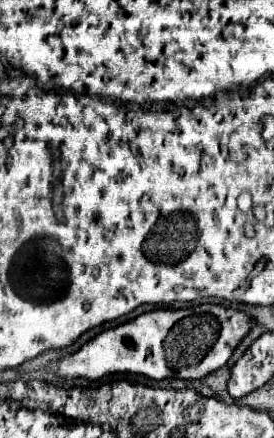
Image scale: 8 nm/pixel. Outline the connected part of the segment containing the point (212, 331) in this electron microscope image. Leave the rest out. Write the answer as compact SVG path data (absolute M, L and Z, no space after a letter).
M201 303L189 309L155 309L103 331L77 353L61 359L63 377L99 379L109 373L137 373L149 379L201 379L221 369L247 337L253 319L237 309Z

